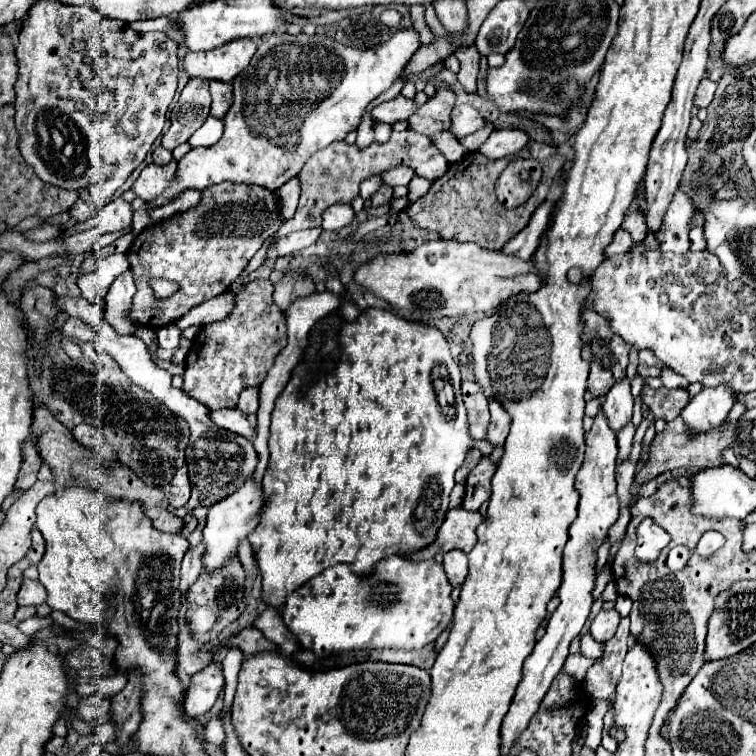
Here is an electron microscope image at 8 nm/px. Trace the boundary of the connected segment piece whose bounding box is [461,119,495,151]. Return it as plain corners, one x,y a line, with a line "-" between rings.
487,119
487,123
485,123
479,131
475,131
475,133
471,133
471,135
463,137
463,139
461,139
461,145
463,145
467,151
477,151
477,149
487,141
487,137
491,135
491,131
493,131
493,129
495,129
493,121
489,121
489,119

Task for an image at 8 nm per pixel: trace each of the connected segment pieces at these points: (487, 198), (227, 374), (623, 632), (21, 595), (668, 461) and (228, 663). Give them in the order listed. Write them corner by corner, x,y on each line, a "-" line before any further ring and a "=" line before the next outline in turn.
469,153
467,157
463,157
461,161
449,165
449,171
435,179
429,187
429,191
407,205
405,213
411,217
411,221
421,227
421,229
429,229
429,231
437,231
443,239
457,239
457,241
475,241
485,249
501,249
513,235
517,235
523,227
527,227
533,211
537,209
537,205
545,199
551,183
553,183
553,171
549,169
549,161
545,161
543,167
543,177
537,185
537,189
533,191
533,195
519,207
515,209
507,209
503,205
499,205
493,185
499,179
503,167
507,167
509,159
503,161
493,161
493,159
485,159
479,153
=
269,279
249,281
235,297
233,311
221,319
201,327
187,355
183,373
183,391
209,409
237,407
239,393
245,387
259,387
267,377
275,357
287,345
287,319
273,303
273,285
=
629,617
621,619
615,637
605,643
603,661
599,665
593,665
587,671
587,677
583,683
587,697
601,697
605,701
613,697
621,677
623,659
627,655
627,637
629,637
=
23,579
23,585
17,593
17,603
19,605
41,605
45,603
45,587
41,587
39,581
31,581
31,579
=
677,417
673,421
669,421
665,425
665,429
661,433
655,435
655,439
649,443
649,459
645,465
641,465
641,469
635,473
633,477
633,483
635,485
643,485
647,483
649,479
653,479
655,475
659,473
665,473
665,471
673,471
673,469
679,469
679,467
699,467
699,469
705,469
705,467
713,467
713,465
721,465
723,463
723,457
721,457
721,451
725,447
729,447
735,439
735,425
733,427
727,427
727,425
721,425
717,427
715,431
709,431
707,435
705,433
699,433
699,435
689,435
685,431
685,425
683,425
683,419
=
231,645
225,653
225,707
233,703
237,689
237,675
245,658
246,654
237,645

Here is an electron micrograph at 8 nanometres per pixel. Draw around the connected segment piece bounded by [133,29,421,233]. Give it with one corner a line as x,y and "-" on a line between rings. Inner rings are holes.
401,29
389,41
377,47
377,51
361,51
349,45
341,45
323,35
289,35
289,33
273,33
265,35
257,53
253,55
249,67
233,79
233,103
225,113
225,133
213,147
195,147
181,161
177,179
153,201
145,203
133,215
133,233
139,233
145,225
151,225
147,215
149,205
163,205
175,195
179,195
185,187
205,189
223,181
231,183
247,183
247,185
263,185
269,189
279,189
291,177
299,175
305,161
319,149
329,147
333,141
345,139
351,129
357,129
367,105
377,99
383,91
387,91
395,79
405,69
405,63
413,57
413,53
421,47
419,35
415,29
-
269,137
289,137
289,147
273,143

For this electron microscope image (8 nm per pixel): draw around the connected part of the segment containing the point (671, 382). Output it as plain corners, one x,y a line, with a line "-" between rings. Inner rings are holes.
663,367
663,371
661,371
661,381
663,381
665,387
687,387
689,385
687,379
681,379
675,371
669,373
667,367

